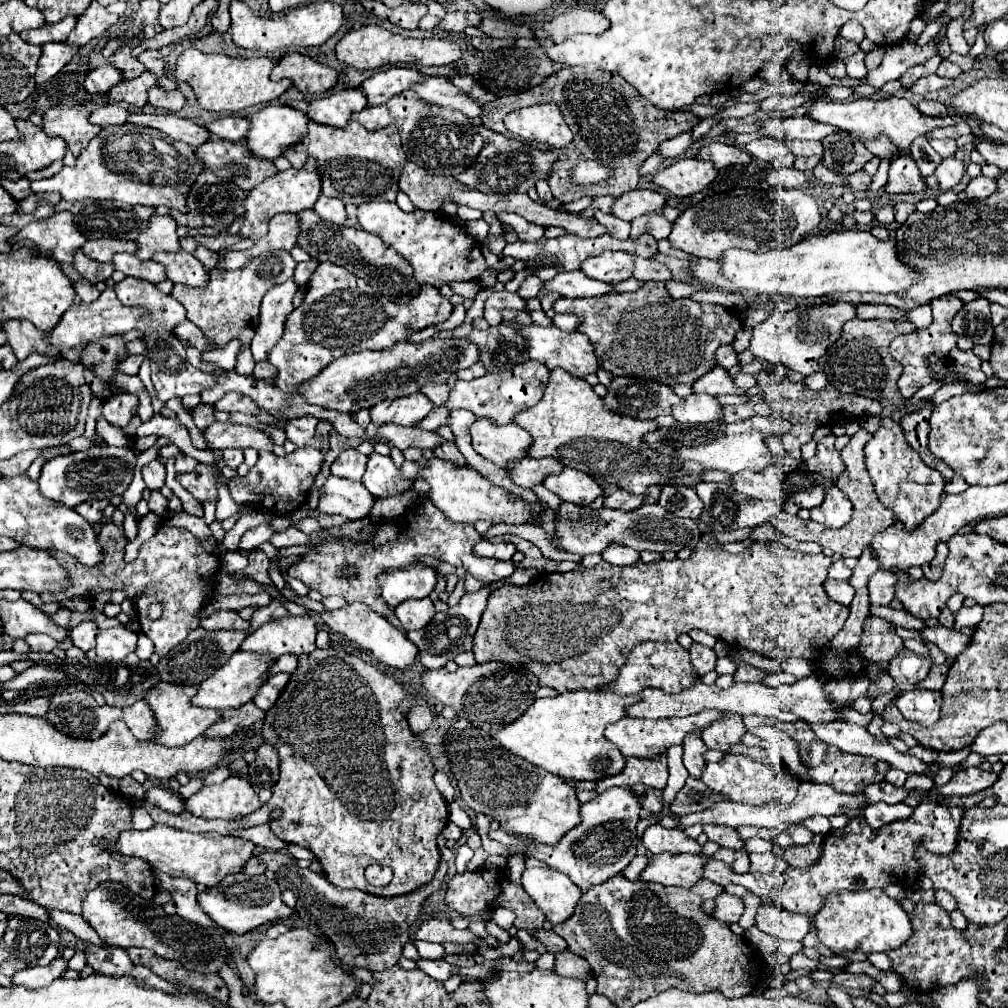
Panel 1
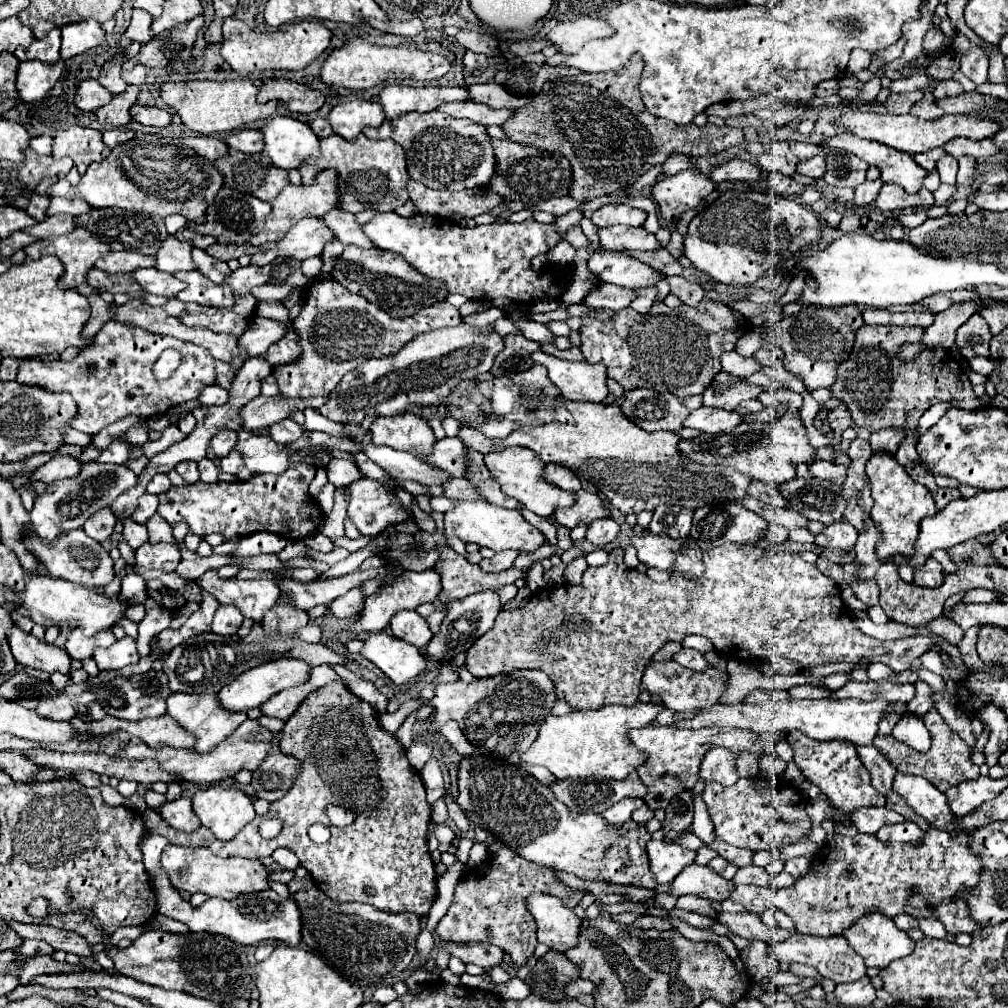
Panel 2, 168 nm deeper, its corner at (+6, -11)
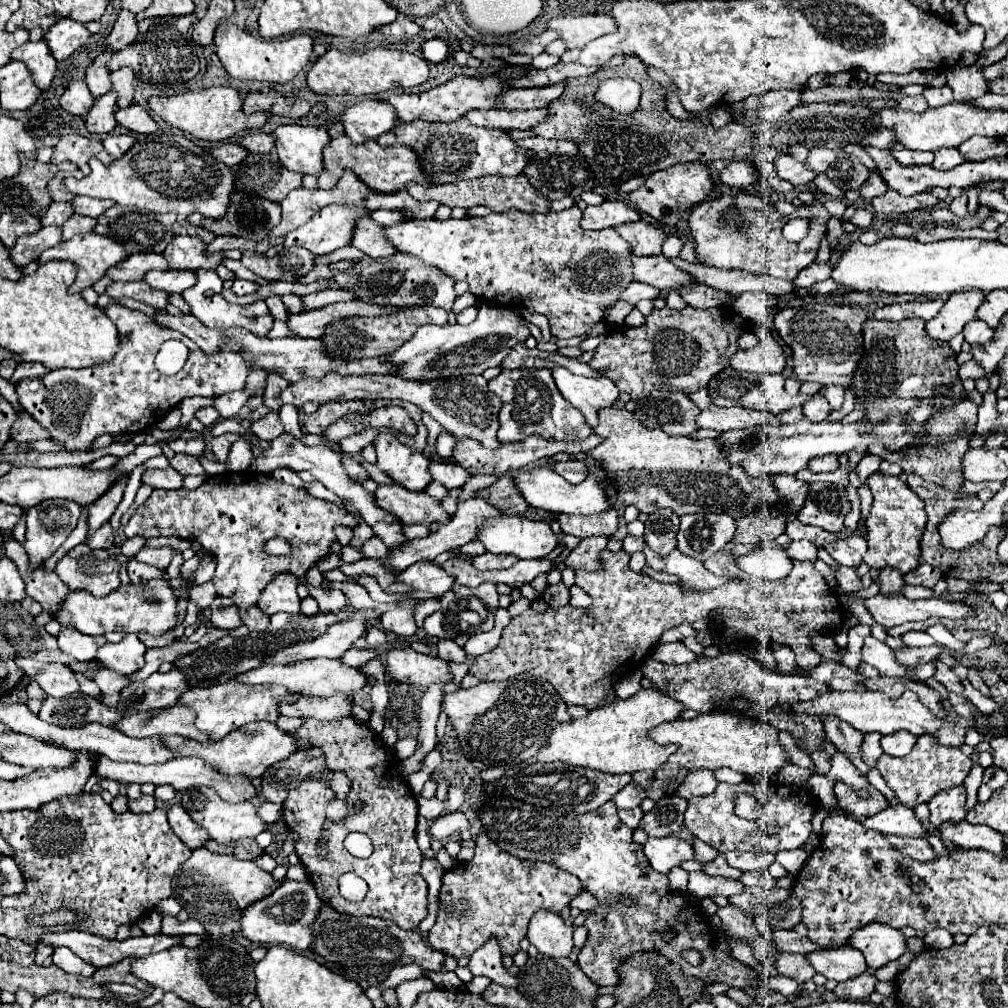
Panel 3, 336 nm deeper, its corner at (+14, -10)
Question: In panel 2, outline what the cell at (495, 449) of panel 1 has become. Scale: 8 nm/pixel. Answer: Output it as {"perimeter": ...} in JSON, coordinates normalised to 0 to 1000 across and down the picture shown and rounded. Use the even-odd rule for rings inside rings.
{"perimeter":[[[502,443],[498,447],[484,449],[484,451],[480,451],[480,459],[482,459],[484,467],[488,469],[488,473],[496,479],[496,483],[498,483],[498,487],[502,491],[510,493],[524,507],[528,507],[528,509],[532,509],[536,513],[544,513],[544,511],[548,511],[550,503],[560,503],[560,501],[565,501],[569,497],[567,489],[554,487],[552,483],[546,483],[538,475],[538,463],[540,463],[540,459],[534,455],[534,451],[530,451],[522,443]]]}

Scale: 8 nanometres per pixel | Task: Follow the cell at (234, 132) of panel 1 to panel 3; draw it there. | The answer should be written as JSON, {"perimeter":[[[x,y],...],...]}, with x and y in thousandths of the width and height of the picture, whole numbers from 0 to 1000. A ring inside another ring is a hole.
{"perimeter":[[[248,133],[238,141],[246,151],[254,151],[254,153],[268,153],[274,145],[274,139],[270,133]]]}

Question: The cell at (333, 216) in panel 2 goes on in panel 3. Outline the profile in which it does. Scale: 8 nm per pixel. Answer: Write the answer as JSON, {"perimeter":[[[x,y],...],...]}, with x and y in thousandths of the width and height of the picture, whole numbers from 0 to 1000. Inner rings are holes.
{"perimeter":[[[361,216],[359,220],[355,220],[351,228],[349,244],[353,244],[355,248],[359,248],[369,256],[383,256],[395,252],[395,246],[383,236],[381,226],[369,216]]]}

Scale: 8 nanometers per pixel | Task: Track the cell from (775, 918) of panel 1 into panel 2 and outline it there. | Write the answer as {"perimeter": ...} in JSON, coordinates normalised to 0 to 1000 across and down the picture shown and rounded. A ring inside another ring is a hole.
{"perimeter":[[[790,924],[784,928],[784,932],[776,934],[776,936],[770,936],[768,938],[768,945],[770,945],[770,951],[774,955],[800,955],[800,957],[806,957],[810,959],[810,963],[819,969],[819,971],[825,971],[827,975],[845,975],[845,973],[851,973],[855,969],[859,969],[859,957],[857,957],[857,951],[845,943],[845,939],[839,936],[839,932],[835,928],[831,930],[806,930],[806,928],[792,928]]]}

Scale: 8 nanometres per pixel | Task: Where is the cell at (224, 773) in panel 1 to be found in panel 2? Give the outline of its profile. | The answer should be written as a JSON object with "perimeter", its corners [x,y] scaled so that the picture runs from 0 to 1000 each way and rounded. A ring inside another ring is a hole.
{"perimeter":[[[179,791],[175,795],[163,797],[157,803],[157,807],[169,820],[183,824],[183,826],[190,826],[198,820],[194,809],[190,807],[190,793],[188,791]]]}

